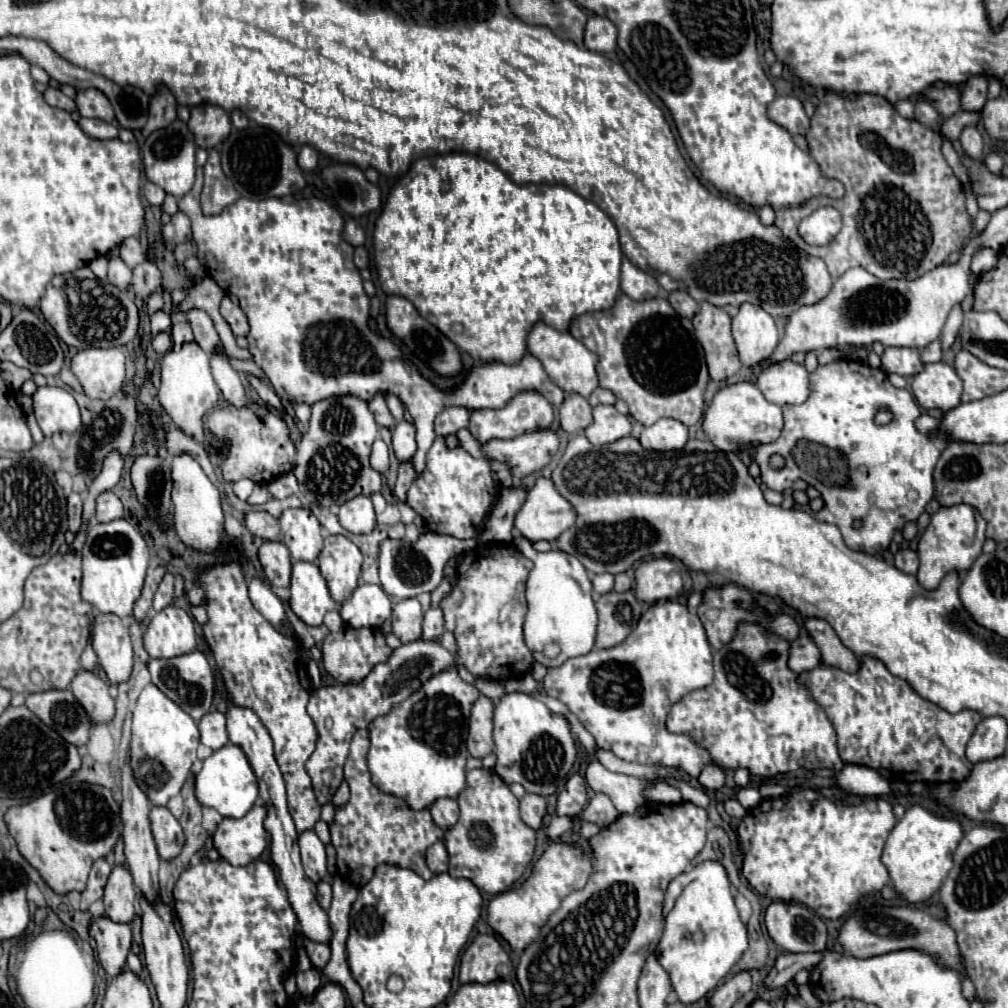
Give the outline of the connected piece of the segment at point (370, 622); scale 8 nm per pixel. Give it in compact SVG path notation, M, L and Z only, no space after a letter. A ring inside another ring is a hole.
M361 584L341 606L341 618L351 628L379 628L391 616L391 600L379 584Z

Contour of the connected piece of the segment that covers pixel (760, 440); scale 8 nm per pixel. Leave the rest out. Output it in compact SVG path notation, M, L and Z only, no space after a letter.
M739 382L719 390L705 412L703 430L707 438L725 452L739 452L739 446L761 446L779 438L783 430L781 406L765 400L761 390L751 382Z

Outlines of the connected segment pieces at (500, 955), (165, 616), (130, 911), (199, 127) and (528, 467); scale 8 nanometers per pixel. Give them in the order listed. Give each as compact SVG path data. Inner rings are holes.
M479 934L473 938L469 948L461 956L459 964L459 982L469 984L487 984L497 978L509 980L511 976L511 958L497 942L495 936Z
M167 606L153 614L143 634L143 644L151 658L175 658L193 652L195 642L193 620L177 606Z
M115 866L115 870L111 872L105 886L103 900L105 900L107 918L111 918L113 922L125 922L125 924L133 920L137 890L135 890L131 872L125 866Z
M199 104L197 108L191 108L191 118L187 124L195 136L195 144L205 150L221 144L231 130L229 114L213 104Z
M551 430L527 432L515 440L487 440L481 450L493 460L509 464L515 478L527 478L549 464L559 450L559 436Z

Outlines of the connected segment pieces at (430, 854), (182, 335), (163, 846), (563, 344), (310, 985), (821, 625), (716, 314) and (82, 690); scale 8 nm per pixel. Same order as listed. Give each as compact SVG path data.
M437 842L437 844L433 844L433 846L427 850L427 864L429 864L429 868L431 868L435 874L447 872L449 854L447 854L447 848L445 848L443 842Z
M175 320L171 326L171 338L173 338L175 348L179 348L185 342L193 342L193 332L191 332L189 322L187 320Z
M155 806L149 814L149 820L151 820L151 830L153 830L159 858L161 860L177 858L185 844L185 836L177 818L167 808Z
M537 322L537 324L533 324L533 328L529 328L527 352L533 354L543 364L543 368L545 368L547 376L551 378L551 382L557 384L565 392L577 392L583 398L589 398L589 394L599 386L597 370L595 370L597 356L593 352L589 352L569 332L559 332L555 328L547 326L545 322Z
M311 968L307 972L299 972L297 974L297 988L299 988L299 994L303 998L311 998L317 992L319 986L321 986L321 974L319 974L319 970Z
M805 618L803 626L809 632L809 636L813 638L813 642L817 644L817 648L821 652L821 660L825 664L841 668L845 672L855 672L859 668L859 658L847 646L841 644L835 630L825 620Z
M709 302L701 304L699 314L693 318L695 336L705 350L711 380L725 380L741 368L735 340L731 334L731 316Z
M81 672L71 682L71 692L85 708L93 724L107 724L115 716L115 700L109 694L109 686L93 672Z

